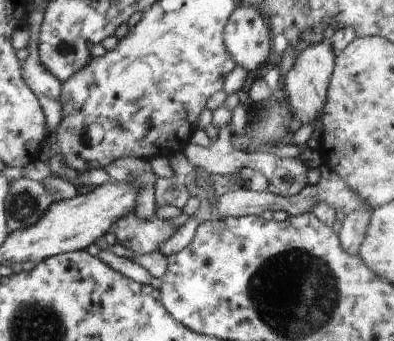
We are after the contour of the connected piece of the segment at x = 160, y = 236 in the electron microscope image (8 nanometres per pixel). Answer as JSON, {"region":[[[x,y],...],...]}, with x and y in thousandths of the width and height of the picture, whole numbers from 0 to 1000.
{"region":[[[327,622],[292,657],[282,657],[277,680],[287,683],[297,716],[332,733],[343,751],[409,742],[409,724],[449,680],[449,666],[426,642],[383,633],[378,645],[353,639],[343,622]]]}

